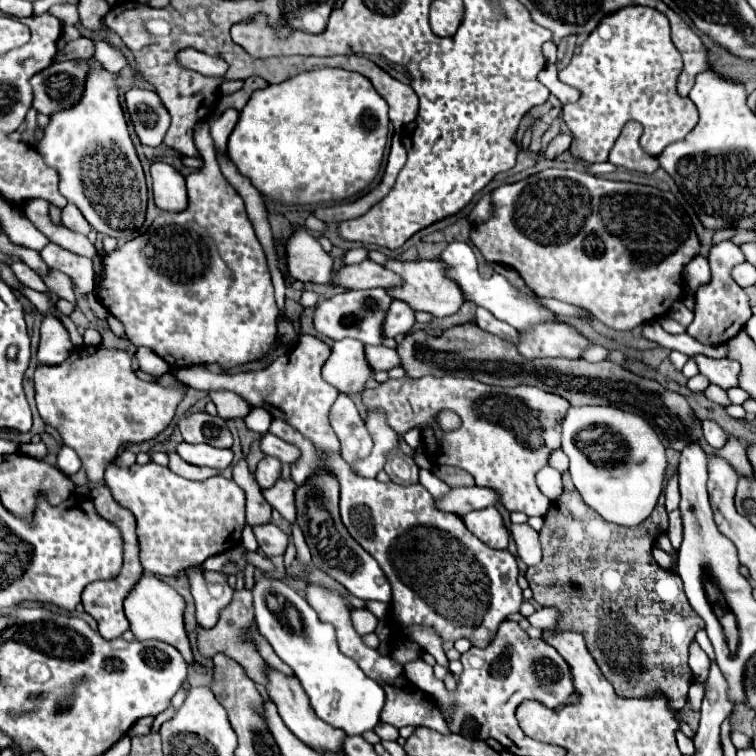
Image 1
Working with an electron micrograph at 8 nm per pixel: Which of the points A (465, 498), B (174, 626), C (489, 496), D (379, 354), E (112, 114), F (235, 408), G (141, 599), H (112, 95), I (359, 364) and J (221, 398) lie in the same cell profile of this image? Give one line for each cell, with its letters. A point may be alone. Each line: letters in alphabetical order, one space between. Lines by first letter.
A C
B G
D
E H
F J
I

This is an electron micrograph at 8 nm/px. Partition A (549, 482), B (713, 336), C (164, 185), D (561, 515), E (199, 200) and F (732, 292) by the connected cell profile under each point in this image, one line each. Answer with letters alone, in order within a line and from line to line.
A
B F
C
D
E

